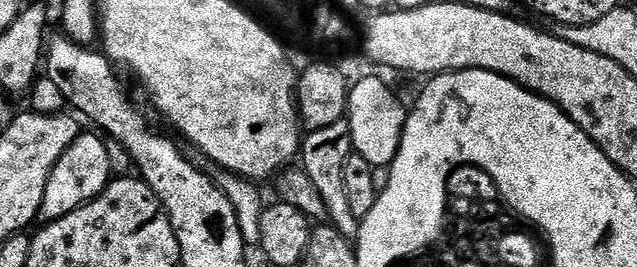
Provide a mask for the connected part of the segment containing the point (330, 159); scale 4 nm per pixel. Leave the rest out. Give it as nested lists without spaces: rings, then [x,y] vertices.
[[[342,119],[331,123],[331,127],[319,127],[306,132],[299,150],[300,168],[305,171],[312,192],[319,195],[327,217],[329,213],[328,220],[333,228],[338,229],[343,236],[350,239],[356,238],[359,228],[359,219],[351,215],[351,207],[343,187],[343,163],[352,149],[352,131],[349,129],[349,122]]]

